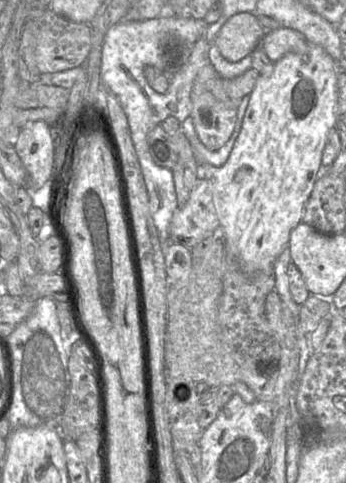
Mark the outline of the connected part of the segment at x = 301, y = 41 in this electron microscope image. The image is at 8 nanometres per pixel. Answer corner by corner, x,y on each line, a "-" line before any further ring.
279,27
267,31
259,46
271,61
277,62
287,53
304,53
309,42
306,37
294,29

